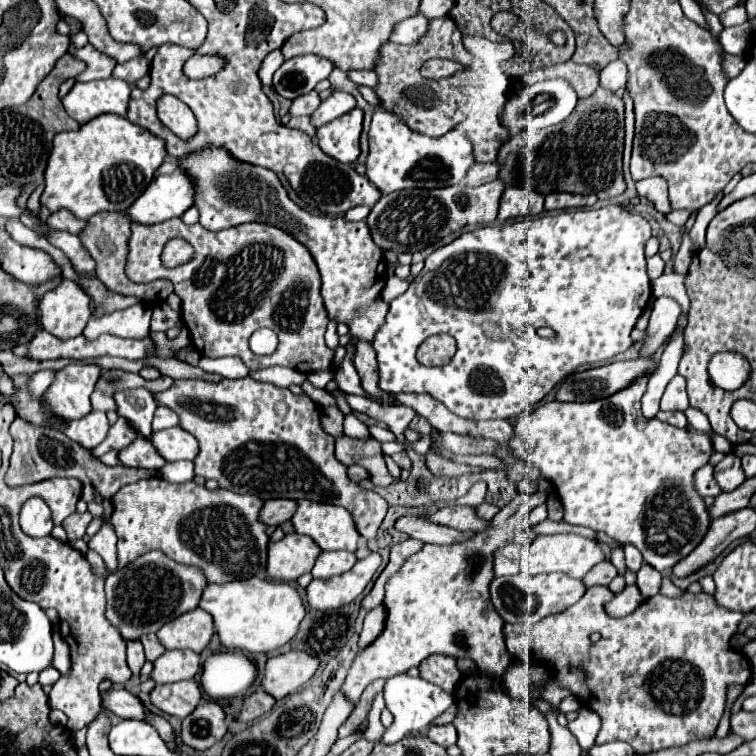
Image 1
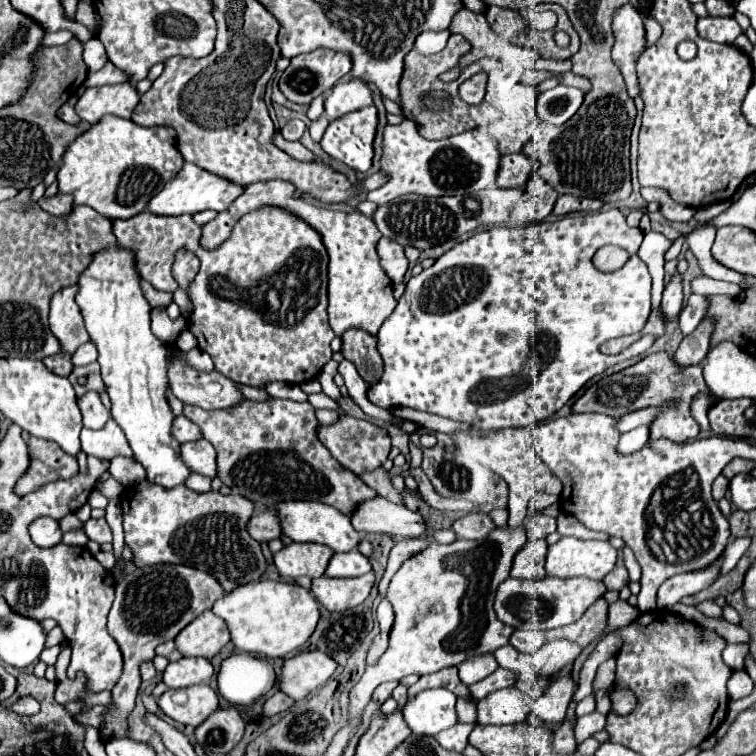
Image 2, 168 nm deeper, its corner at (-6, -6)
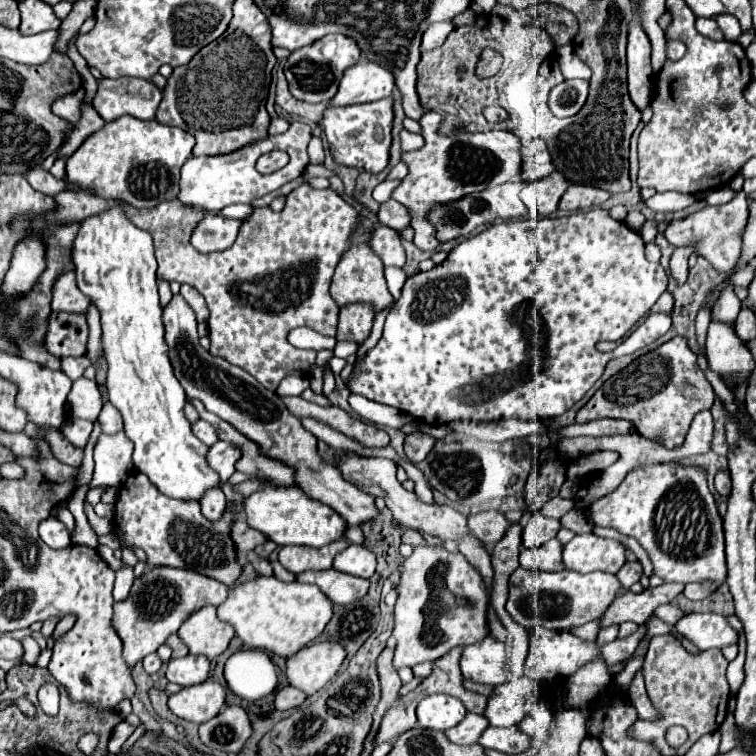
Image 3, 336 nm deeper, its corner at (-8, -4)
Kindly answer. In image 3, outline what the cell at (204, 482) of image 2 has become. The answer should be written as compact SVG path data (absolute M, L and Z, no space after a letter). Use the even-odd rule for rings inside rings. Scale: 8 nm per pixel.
M212 488L204 494L202 502L202 514L210 520L210 522L216 522L218 518L222 518L224 514L224 508L226 508L226 498L224 498L224 492L220 488Z

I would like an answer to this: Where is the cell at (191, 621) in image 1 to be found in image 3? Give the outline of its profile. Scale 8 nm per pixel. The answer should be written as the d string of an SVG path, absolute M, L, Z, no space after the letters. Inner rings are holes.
M202 606L180 626L178 636L190 648L190 654L202 654L212 660L228 648L234 628L216 616L214 606Z

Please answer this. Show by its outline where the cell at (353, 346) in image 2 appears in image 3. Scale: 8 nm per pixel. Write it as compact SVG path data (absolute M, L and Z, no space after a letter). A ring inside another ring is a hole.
M350 304L342 306L338 314L338 340L352 340L356 344L362 344L374 322L374 306L370 304Z

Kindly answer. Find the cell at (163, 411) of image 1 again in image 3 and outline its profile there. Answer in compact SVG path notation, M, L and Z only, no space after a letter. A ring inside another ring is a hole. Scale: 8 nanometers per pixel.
M198 420L194 426L192 426L192 432L196 438L200 438L206 446L212 446L214 442L218 442L218 434L216 434L216 428L204 420Z

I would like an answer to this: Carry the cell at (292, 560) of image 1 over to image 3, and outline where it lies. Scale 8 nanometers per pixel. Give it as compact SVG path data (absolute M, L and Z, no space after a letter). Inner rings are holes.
M340 538L338 542L330 542L322 548L308 546L284 546L280 548L280 564L292 574L300 574L306 570L326 570L332 568L332 560L338 552L342 552L350 542Z

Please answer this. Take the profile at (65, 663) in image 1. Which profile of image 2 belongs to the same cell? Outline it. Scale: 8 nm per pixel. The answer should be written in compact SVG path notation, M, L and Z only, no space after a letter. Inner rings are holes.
M60 644L60 646L52 646L52 648L46 648L46 650L42 652L42 662L46 662L48 666L54 666L54 664L58 662L58 656L60 656L62 650L64 650L64 644Z

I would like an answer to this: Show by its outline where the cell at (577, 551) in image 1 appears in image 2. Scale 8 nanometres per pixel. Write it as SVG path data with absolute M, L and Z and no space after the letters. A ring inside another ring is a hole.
M560 538L548 548L546 574L556 578L584 576L602 580L616 564L616 550L602 540Z

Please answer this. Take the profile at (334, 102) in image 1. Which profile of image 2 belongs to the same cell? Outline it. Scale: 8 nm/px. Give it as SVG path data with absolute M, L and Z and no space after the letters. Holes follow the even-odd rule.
M340 80L326 96L324 114L328 120L338 120L370 104L372 104L372 96L364 80Z

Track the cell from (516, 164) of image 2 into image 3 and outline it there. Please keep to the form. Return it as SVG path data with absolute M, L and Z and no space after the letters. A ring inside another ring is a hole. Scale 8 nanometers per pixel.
M534 144L534 146L524 146L522 148L522 180L534 182L540 180L544 176L548 176L550 172L554 172L554 164L552 158L546 150L546 144Z

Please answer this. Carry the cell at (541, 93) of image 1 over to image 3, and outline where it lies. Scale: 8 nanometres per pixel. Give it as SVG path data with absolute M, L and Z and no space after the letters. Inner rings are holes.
M564 80L550 92L548 106L554 116L566 118L578 114L588 98L588 82L584 80Z

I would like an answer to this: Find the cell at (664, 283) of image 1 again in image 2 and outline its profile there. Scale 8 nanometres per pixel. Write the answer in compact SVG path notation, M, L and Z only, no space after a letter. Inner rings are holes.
M698 276L698 278L692 280L692 292L696 292L696 294L732 294L732 296L737 296L740 287L734 283L712 280L708 276Z

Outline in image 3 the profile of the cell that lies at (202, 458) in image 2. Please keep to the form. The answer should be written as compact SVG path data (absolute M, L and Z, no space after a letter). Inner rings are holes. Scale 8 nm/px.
M216 442L210 452L208 452L208 464L220 474L222 484L236 472L236 462L242 458L242 452L238 450L238 446L230 444L230 442Z

